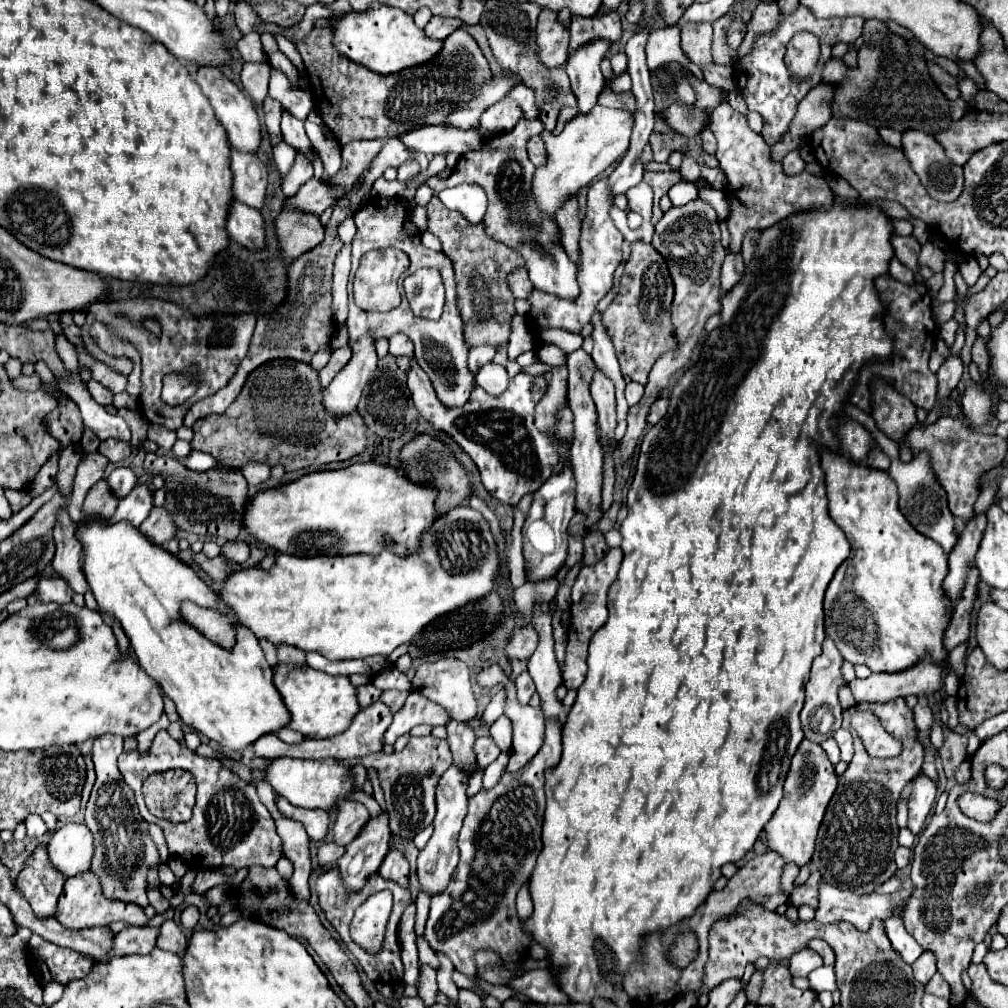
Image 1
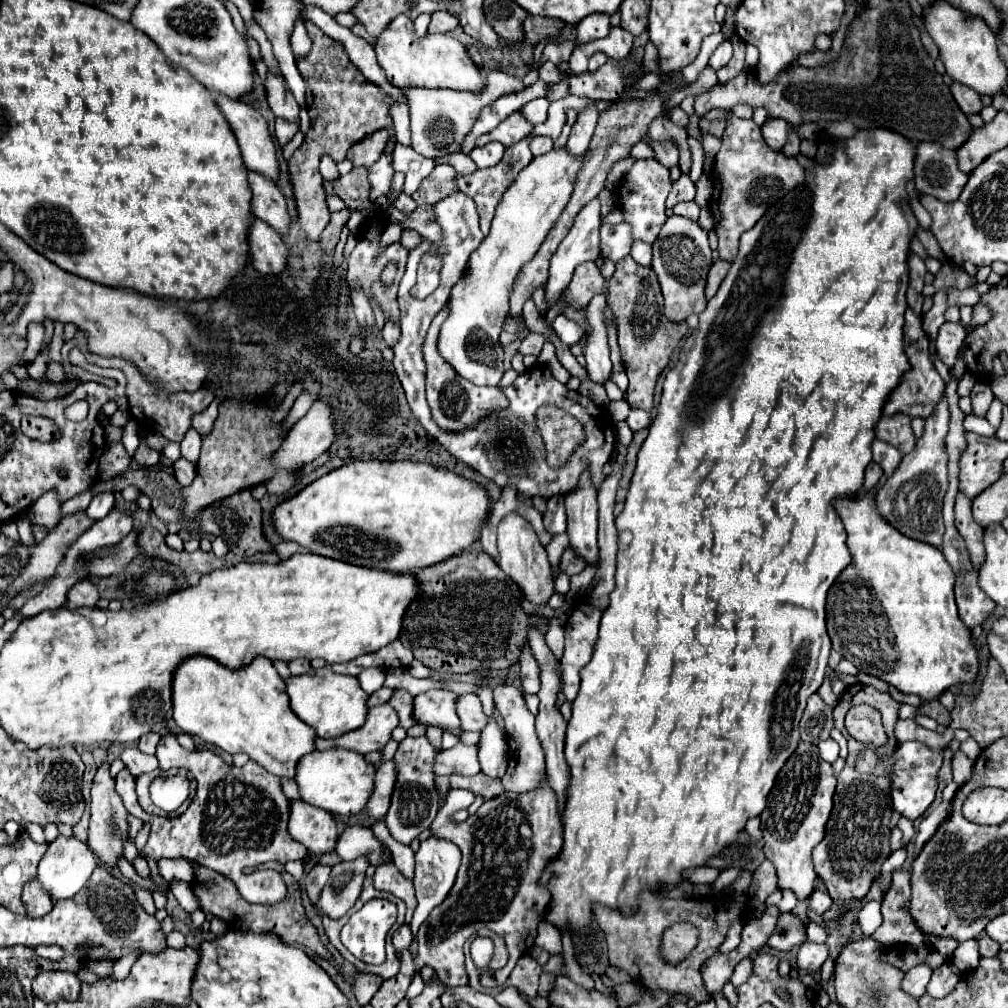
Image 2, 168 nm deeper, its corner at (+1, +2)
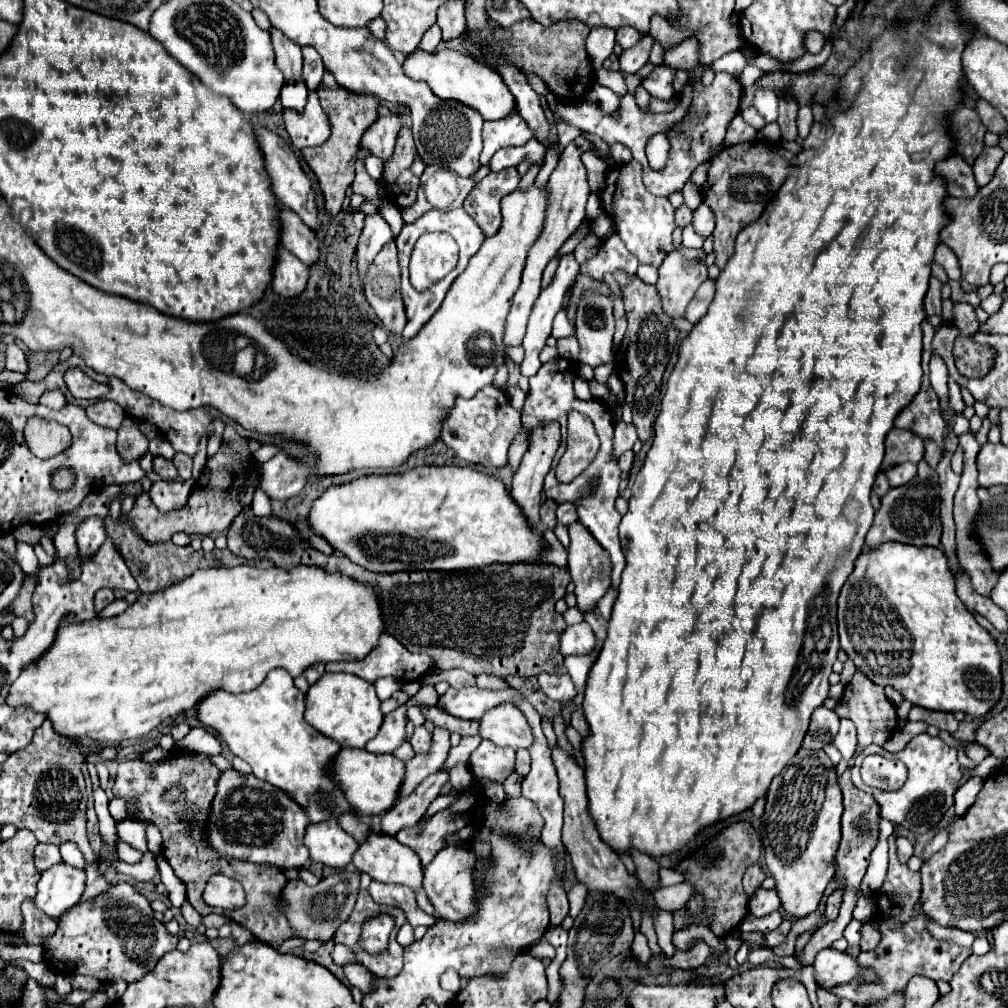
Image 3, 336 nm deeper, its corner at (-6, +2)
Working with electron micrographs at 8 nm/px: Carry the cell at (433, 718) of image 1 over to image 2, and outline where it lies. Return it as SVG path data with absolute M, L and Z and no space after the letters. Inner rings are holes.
M433 689L421 693L413 701L413 721L423 727L441 727L455 729L459 727L459 717L455 713L455 693Z

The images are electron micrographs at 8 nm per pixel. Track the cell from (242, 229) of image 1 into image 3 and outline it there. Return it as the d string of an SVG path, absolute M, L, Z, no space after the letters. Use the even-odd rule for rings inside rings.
M284 247L278 249L278 259L274 265L274 279L272 279L272 289L286 299L300 297L304 293L308 283L308 267L296 259L290 251Z

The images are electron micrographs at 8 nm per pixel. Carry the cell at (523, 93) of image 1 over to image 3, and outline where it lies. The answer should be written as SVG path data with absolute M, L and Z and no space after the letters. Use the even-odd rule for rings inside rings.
M648 35L648 37L642 37L632 49L626 49L620 55L620 71L622 73L636 73L636 71L640 71L648 63L652 43L654 43L654 39Z

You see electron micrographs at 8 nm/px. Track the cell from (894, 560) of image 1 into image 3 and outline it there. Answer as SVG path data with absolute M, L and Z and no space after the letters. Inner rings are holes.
M884 543L880 549L864 549L862 555L856 561L854 571L850 573L848 581L842 587L842 593L838 597L838 633L840 633L840 647L846 651L846 655L854 661L856 669L862 671L870 681L876 685L892 685L904 699L908 699L914 705L920 705L924 709L932 711L948 711L956 713L962 711L972 717L984 717L986 713L992 711L992 707L1000 701L1002 697L1002 657L998 653L994 637L976 623L972 613L966 609L966 605L958 599L956 595L956 585L954 585L954 575L948 567L948 559L942 549L936 547L914 547L914 545L904 545L904 543Z

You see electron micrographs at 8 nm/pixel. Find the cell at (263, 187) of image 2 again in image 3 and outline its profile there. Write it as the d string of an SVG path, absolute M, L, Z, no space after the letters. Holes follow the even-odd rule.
M280 209L280 221L282 221L282 247L294 253L308 267L314 265L316 259L320 257L316 233L310 227L306 227L296 213L288 209Z

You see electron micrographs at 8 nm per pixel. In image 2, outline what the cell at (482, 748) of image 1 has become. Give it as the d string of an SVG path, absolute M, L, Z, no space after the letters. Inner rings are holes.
M457 743L453 749L441 751L435 763L435 775L477 775L481 771L477 745Z

